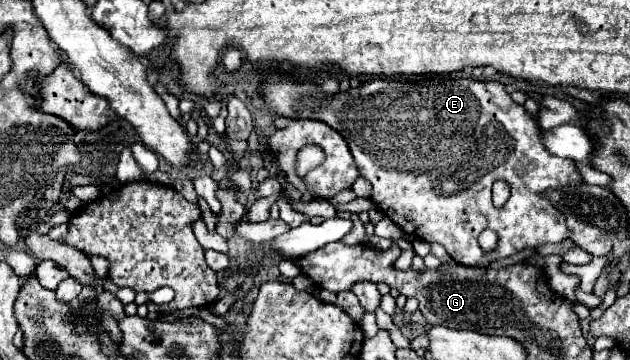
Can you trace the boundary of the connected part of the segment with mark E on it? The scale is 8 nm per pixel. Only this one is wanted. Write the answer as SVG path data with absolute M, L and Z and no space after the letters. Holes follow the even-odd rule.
M270 74L264 78L264 96L266 96L266 104L270 106L272 112L276 114L282 114L282 116L288 116L288 118L312 118L312 120L322 120L326 124L330 124L334 130L338 130L348 146L350 146L350 152L356 160L356 166L360 170L360 176L364 176L366 180L372 182L372 200L382 208L382 212L394 220L396 224L400 224L400 228L406 232L406 234L414 234L426 242L438 242L438 244L444 244L448 250L448 256L458 262L458 264L468 264L468 266L488 266L492 260L500 260L500 258L506 258L506 256L512 256L524 248L532 248L536 250L538 246L544 246L544 244L556 244L556 242L562 242L562 240L568 240L572 236L572 230L570 226L566 224L566 216L554 208L550 202L546 202L542 198L542 192L548 190L548 188L554 188L554 190L562 190L562 188L576 188L576 186L582 186L584 180L576 168L576 164L568 158L558 158L554 154L550 154L544 146L544 130L538 122L538 116L532 116L526 112L524 106L516 104L510 94L504 90L504 86L500 82L478 82L478 80L444 80L444 78L418 78L418 80L368 80L364 82L362 88L358 90L346 90L346 92L338 92L336 96L326 96L318 84L314 82L296 82L292 76L284 76L284 74ZM496 180L504 180L508 186L510 186L510 198L508 202L502 206L502 208L496 208L492 204L492 184ZM484 228L490 228L498 234L498 244L492 252L484 252L478 244L478 234L484 230Z

